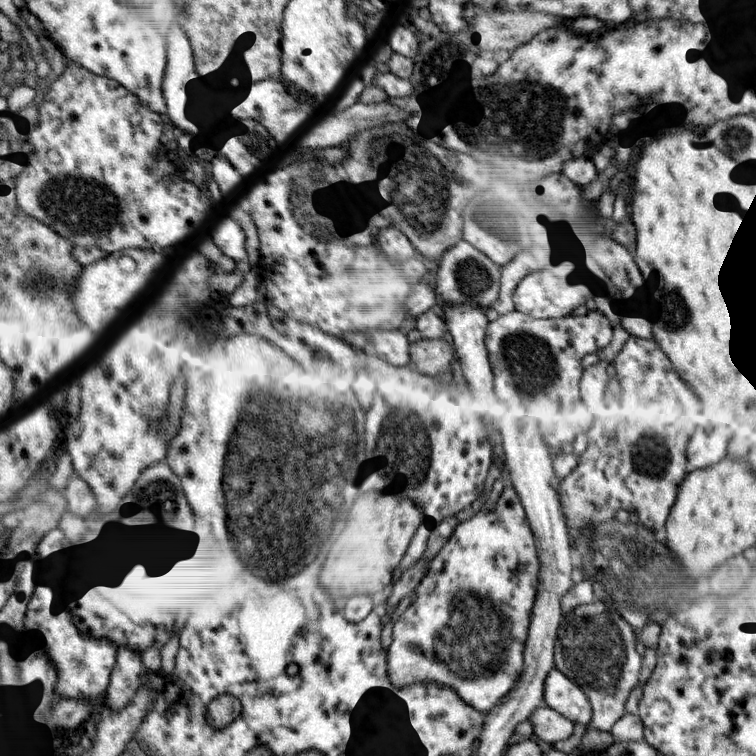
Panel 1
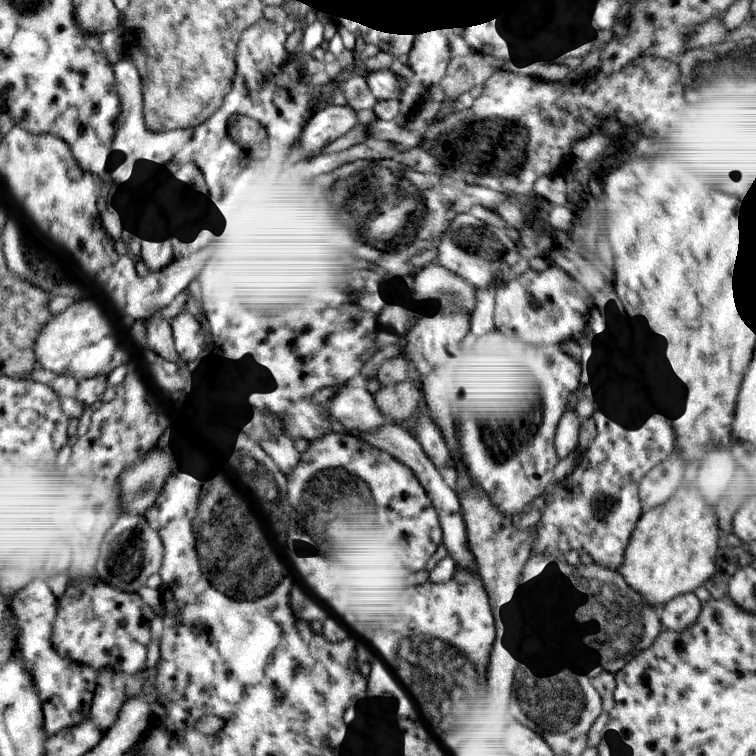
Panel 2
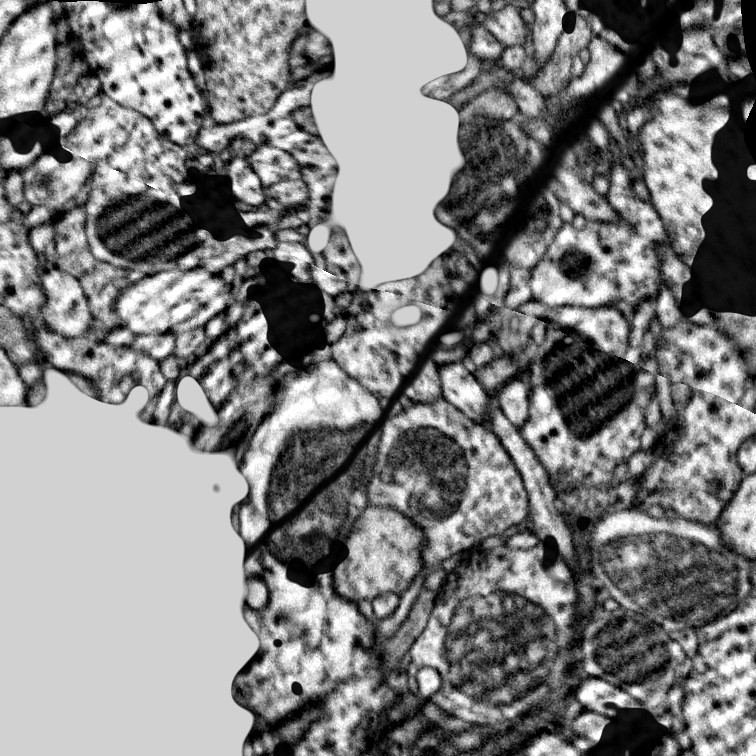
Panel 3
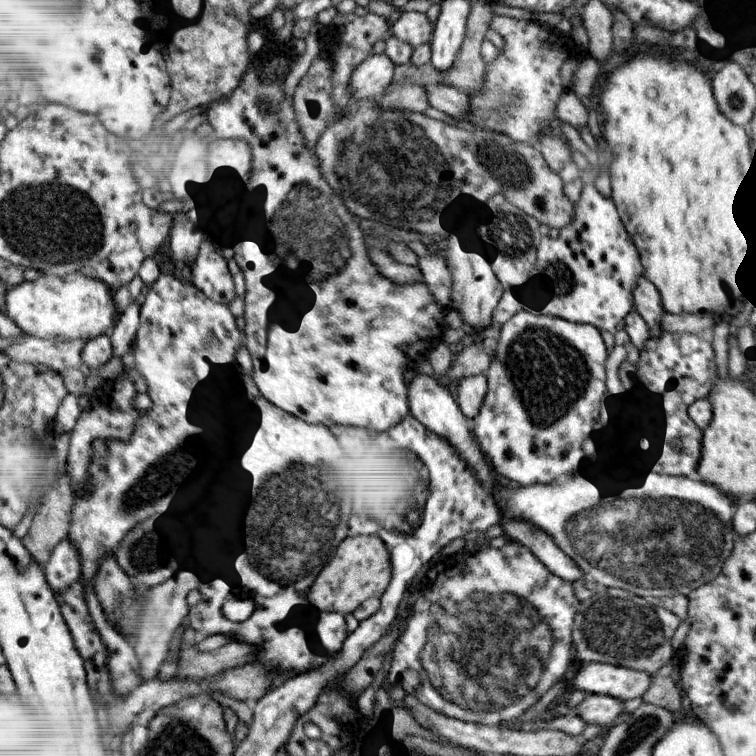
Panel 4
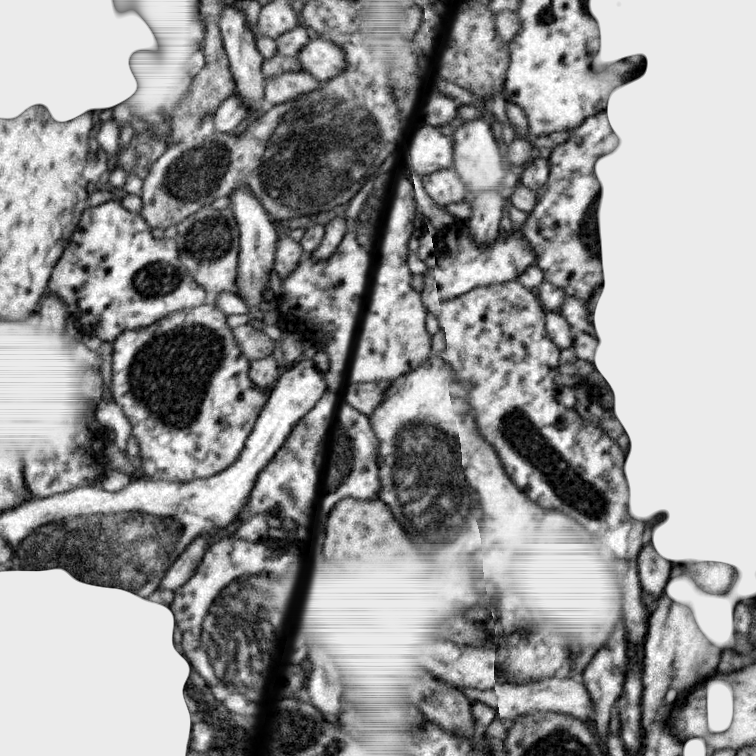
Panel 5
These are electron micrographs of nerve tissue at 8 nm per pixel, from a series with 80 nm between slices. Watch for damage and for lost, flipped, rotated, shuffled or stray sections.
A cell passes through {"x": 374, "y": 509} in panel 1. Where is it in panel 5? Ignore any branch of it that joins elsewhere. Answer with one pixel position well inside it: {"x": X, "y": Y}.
{"x": 360, "y": 538}

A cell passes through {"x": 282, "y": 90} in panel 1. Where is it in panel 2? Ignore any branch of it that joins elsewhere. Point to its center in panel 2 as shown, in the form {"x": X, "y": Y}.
{"x": 274, "y": 340}

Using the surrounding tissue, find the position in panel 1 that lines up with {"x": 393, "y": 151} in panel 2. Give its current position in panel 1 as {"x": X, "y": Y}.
{"x": 413, "y": 113}

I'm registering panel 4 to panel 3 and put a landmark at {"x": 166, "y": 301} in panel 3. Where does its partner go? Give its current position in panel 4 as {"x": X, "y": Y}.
{"x": 70, "y": 306}

